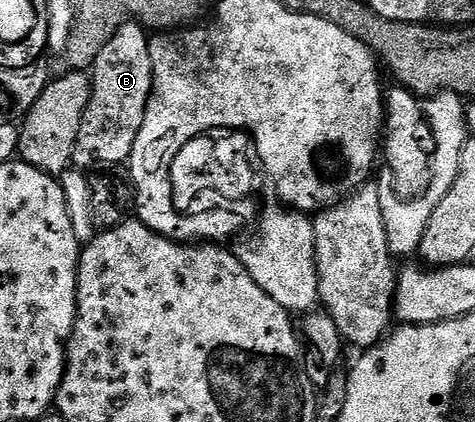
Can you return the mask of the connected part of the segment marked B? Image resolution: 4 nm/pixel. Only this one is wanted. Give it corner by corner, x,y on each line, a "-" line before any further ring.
138,21
121,25
117,33
97,53
94,67
90,68
91,96
89,105
85,109
85,117
81,121
81,133
77,133
74,162
80,168
88,169
94,163
111,163
123,165
131,158
131,150
137,141
137,133
141,133
141,125
145,121
145,109
151,96
151,82
153,81
153,61
149,57
148,28

